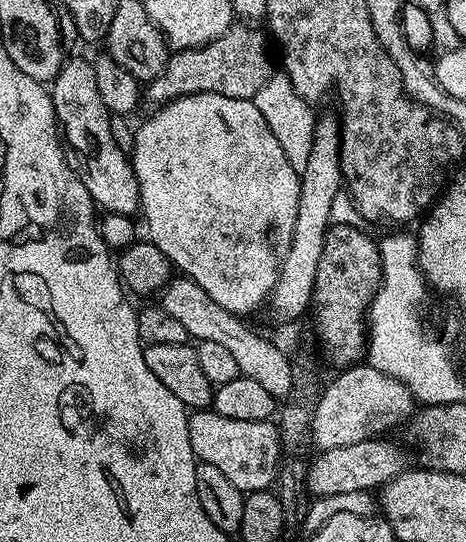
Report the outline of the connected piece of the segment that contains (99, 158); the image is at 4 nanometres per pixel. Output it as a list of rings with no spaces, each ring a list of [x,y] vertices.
[[[69,59],[60,68],[56,79],[51,81],[50,91],[64,145],[64,157],[70,170],[78,174],[82,186],[86,186],[92,195],[92,203],[105,213],[135,217],[140,212],[138,178],[132,169],[131,159],[126,155],[125,149],[124,152],[120,149],[120,144],[112,133],[112,124],[108,121],[110,113],[102,102],[102,94],[98,94],[91,63],[87,59]]]

